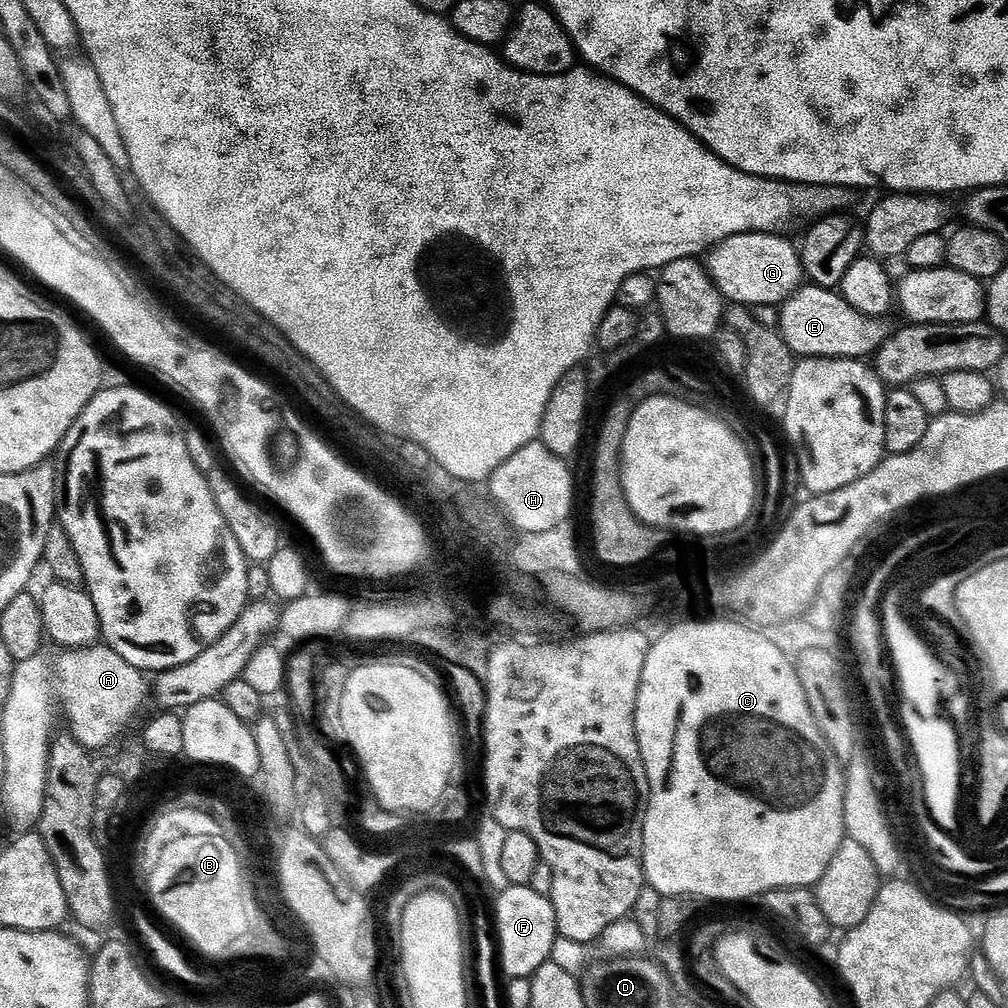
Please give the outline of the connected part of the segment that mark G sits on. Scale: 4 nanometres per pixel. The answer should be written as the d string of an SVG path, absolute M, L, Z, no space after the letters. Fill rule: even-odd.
M744 232L741 236L731 236L707 253L706 267L725 301L745 306L779 306L801 287L805 279L797 245L770 232Z

